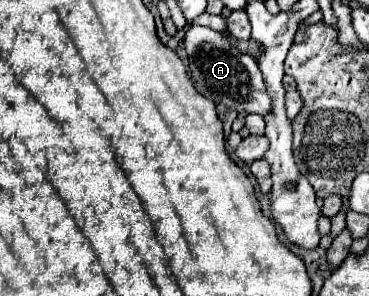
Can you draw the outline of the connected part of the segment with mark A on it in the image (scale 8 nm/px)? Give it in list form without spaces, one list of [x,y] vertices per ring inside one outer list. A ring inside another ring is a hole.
[[[193,25],[185,33],[185,49],[189,55],[189,69],[193,81],[207,99],[211,99],[213,103],[221,103],[237,113],[245,111],[265,117],[271,111],[271,97],[267,93],[261,71],[253,61],[253,57],[233,49],[217,31]]]

